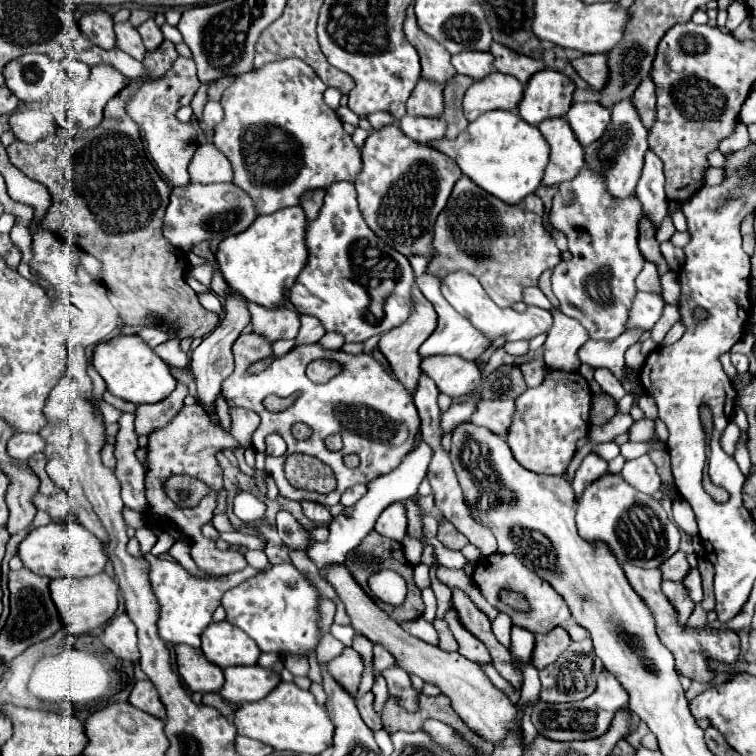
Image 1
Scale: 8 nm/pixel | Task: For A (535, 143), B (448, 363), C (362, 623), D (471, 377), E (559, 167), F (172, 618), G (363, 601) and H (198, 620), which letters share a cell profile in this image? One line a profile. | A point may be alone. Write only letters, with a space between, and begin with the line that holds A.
A
B D
C G
E
F H

